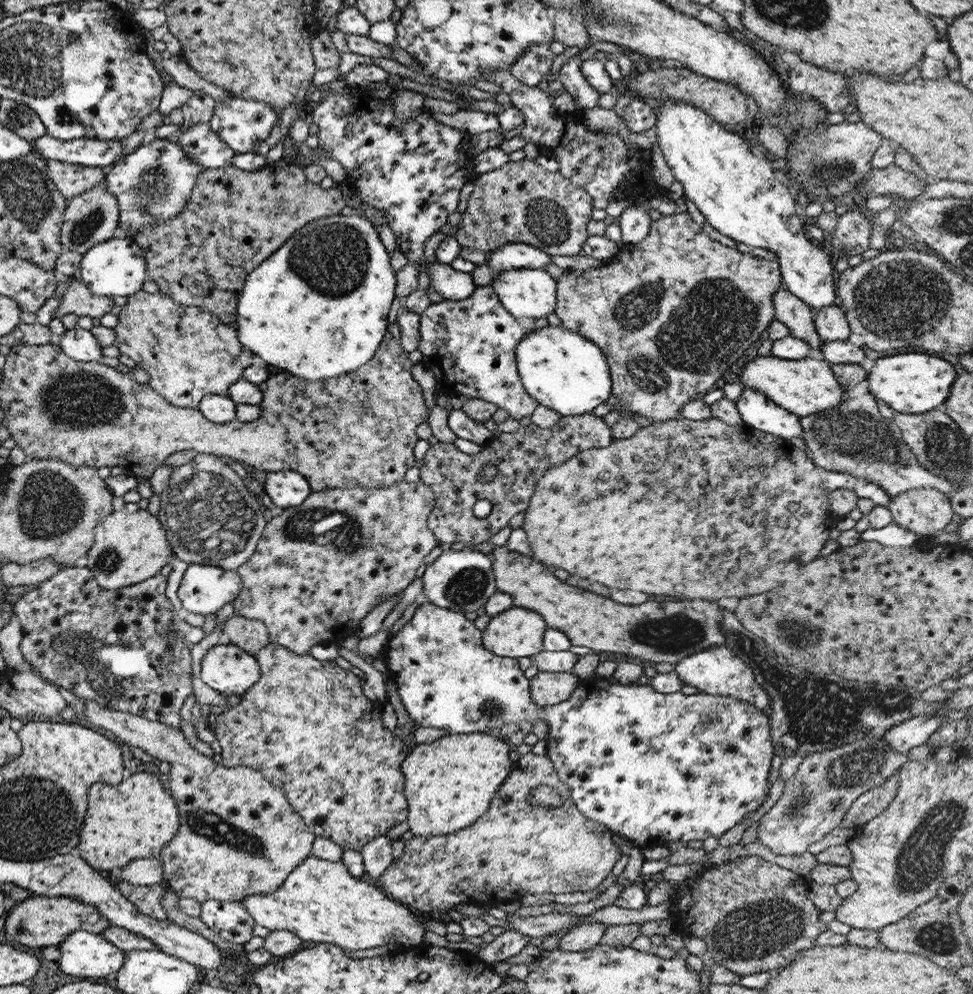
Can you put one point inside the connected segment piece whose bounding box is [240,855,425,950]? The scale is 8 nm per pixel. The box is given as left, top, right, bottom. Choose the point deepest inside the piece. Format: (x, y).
(319, 901)

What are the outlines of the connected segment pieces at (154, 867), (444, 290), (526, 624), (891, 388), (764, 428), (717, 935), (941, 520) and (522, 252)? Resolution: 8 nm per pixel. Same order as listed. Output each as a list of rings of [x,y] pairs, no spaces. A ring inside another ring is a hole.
[[[139,858],[119,868],[117,877],[131,886],[153,886],[162,879],[162,862],[158,858]]]
[[[434,262],[425,268],[430,286],[445,301],[458,301],[467,298],[474,290],[472,276],[469,273],[456,272],[448,265]]]
[[[512,607],[491,617],[481,631],[483,647],[497,656],[521,658],[542,650],[545,623],[537,612]]]
[[[901,353],[877,358],[866,373],[869,394],[883,400],[894,413],[922,414],[943,404],[955,380],[955,368],[935,354]]]
[[[743,387],[734,401],[741,422],[755,430],[781,437],[801,437],[802,428],[799,418],[773,404],[763,394],[751,387]]]
[[[738,857],[721,865],[705,868],[693,879],[675,883],[672,894],[671,920],[678,933],[693,935],[707,945],[715,963],[739,975],[769,972],[791,962],[795,950],[807,950],[813,940],[827,927],[821,921],[821,911],[809,900],[807,883],[791,870],[765,861],[761,857]]]
[[[909,489],[904,493],[889,496],[887,510],[889,510],[892,521],[900,526],[918,534],[925,536],[928,541],[941,532],[942,528],[950,522],[951,515],[954,513],[950,507],[947,496],[937,489]]]
[[[507,243],[489,251],[485,265],[494,274],[502,270],[544,269],[551,263],[551,255],[523,243]]]

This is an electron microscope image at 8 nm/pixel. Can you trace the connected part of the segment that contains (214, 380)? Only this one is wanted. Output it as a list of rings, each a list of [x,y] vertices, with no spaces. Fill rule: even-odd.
[[[138,290],[127,296],[117,317],[119,323],[113,328],[116,332],[113,346],[119,355],[131,358],[137,367],[147,372],[147,384],[171,406],[197,409],[206,394],[227,397],[227,389],[242,378],[242,370],[255,362],[253,354],[237,340],[233,324],[221,324],[217,317],[200,306],[177,304],[161,291],[150,294]]]

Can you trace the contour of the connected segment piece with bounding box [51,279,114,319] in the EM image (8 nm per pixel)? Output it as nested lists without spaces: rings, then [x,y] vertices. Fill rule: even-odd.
[[[72,279],[61,297],[59,306],[51,313],[51,318],[60,319],[66,314],[74,314],[76,317],[89,316],[99,319],[111,310],[113,304],[112,297],[97,296],[81,281]]]

